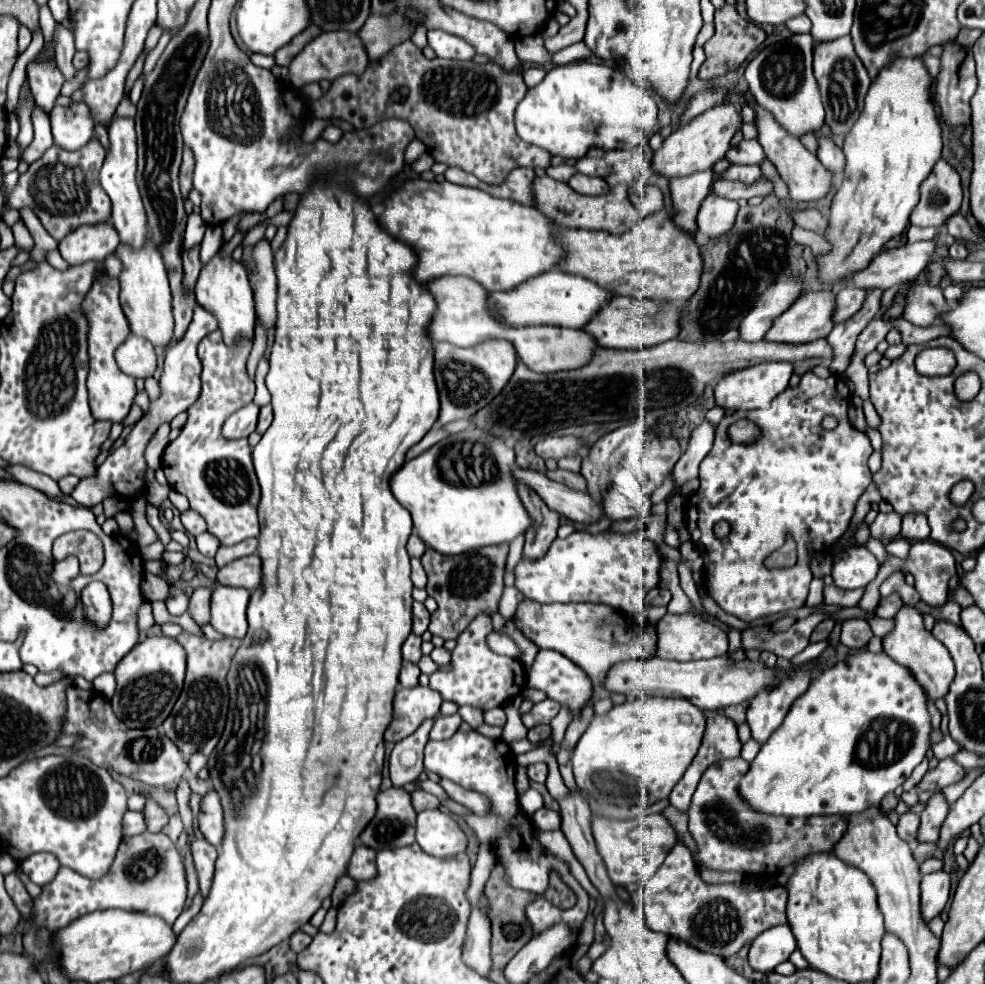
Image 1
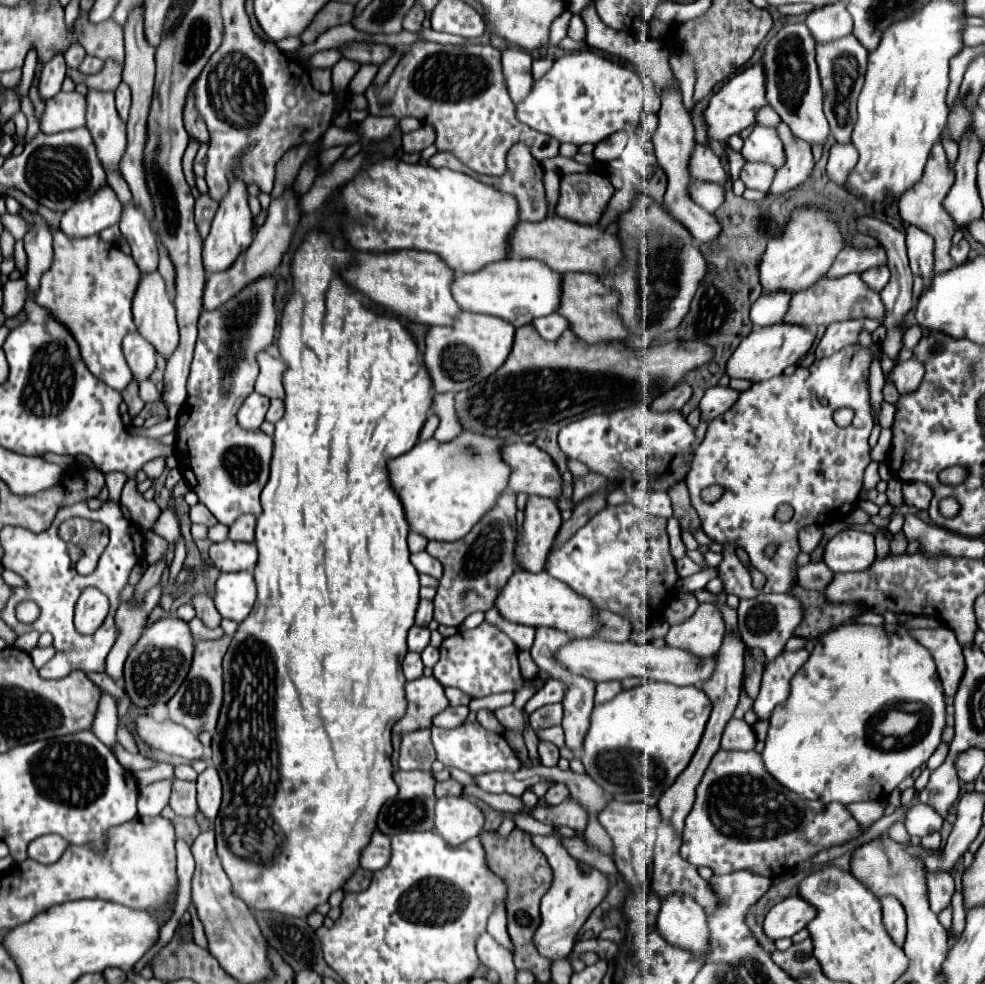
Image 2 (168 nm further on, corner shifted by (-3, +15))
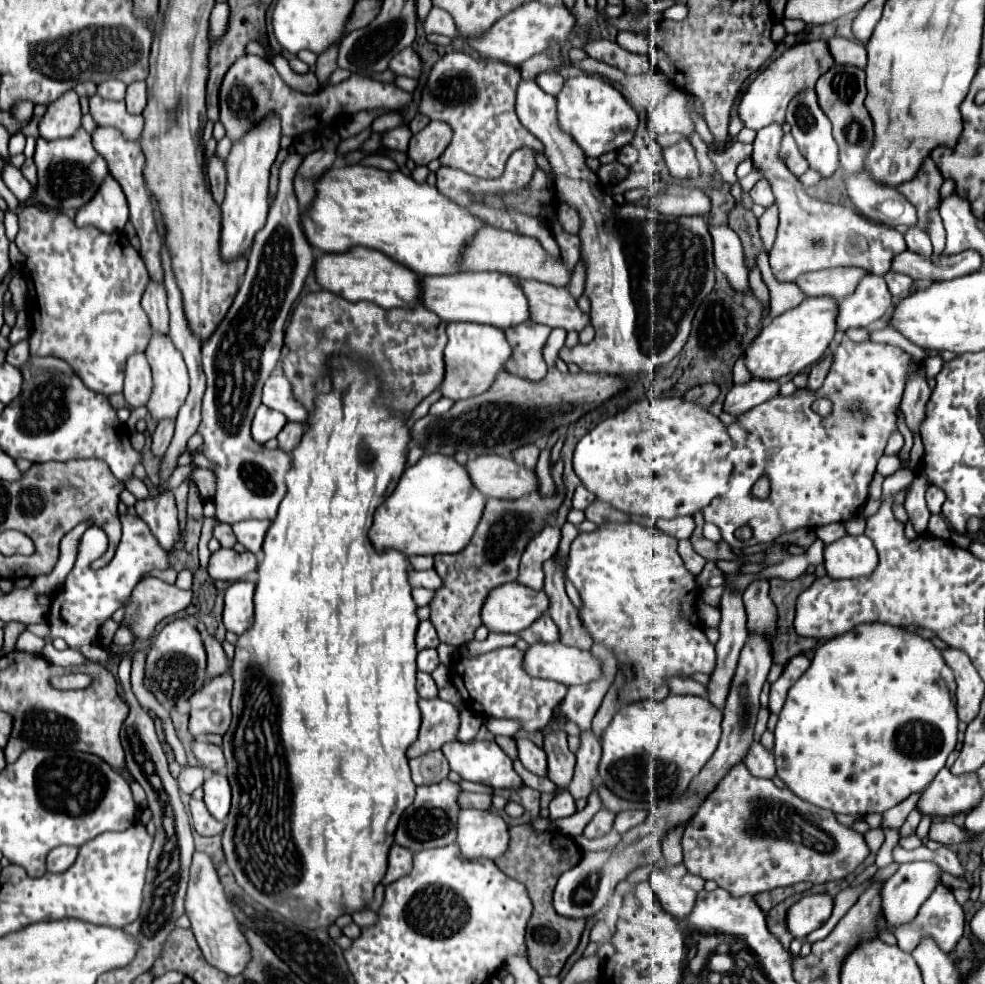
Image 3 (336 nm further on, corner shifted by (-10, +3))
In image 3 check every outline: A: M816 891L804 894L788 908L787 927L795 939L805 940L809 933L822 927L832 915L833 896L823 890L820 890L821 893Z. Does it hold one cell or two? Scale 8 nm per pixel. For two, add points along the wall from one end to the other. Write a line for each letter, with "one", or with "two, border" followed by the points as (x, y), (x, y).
A: one

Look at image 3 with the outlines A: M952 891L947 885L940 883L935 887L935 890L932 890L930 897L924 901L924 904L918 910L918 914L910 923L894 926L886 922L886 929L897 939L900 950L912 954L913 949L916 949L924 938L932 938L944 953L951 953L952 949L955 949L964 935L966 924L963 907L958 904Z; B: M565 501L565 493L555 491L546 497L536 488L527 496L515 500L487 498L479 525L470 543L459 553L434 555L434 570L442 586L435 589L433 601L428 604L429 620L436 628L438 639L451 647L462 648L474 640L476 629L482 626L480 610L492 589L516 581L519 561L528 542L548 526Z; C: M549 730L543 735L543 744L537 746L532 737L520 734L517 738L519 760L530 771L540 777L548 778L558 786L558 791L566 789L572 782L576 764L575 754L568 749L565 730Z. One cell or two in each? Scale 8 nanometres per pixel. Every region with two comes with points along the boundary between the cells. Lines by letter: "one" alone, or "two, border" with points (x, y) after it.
A: one
B: one
C: two, border (542, 745), (541, 747), (546, 755), (547, 777)

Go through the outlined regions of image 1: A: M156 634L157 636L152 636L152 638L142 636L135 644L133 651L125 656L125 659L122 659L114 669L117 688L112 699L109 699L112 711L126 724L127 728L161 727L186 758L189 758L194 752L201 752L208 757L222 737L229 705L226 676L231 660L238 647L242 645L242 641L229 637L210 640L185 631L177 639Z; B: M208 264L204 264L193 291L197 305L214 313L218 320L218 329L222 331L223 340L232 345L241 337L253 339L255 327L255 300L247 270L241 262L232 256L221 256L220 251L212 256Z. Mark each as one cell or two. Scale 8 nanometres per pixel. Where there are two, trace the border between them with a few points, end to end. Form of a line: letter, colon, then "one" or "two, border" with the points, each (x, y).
A: two, border (177, 639), (186, 655), (184, 680), (180, 694), (161, 726)
B: one

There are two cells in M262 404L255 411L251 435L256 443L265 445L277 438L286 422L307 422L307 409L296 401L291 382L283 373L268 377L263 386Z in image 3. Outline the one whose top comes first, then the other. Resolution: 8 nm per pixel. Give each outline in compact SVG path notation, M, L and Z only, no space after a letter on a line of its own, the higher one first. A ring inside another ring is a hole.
M283 373L268 377L263 386L262 404L285 415L288 422L307 422L307 409L296 401L291 382Z
M261 404L255 411L251 424L251 435L256 443L265 445L268 440L277 438L278 433L284 428L288 419L283 413L270 409Z

